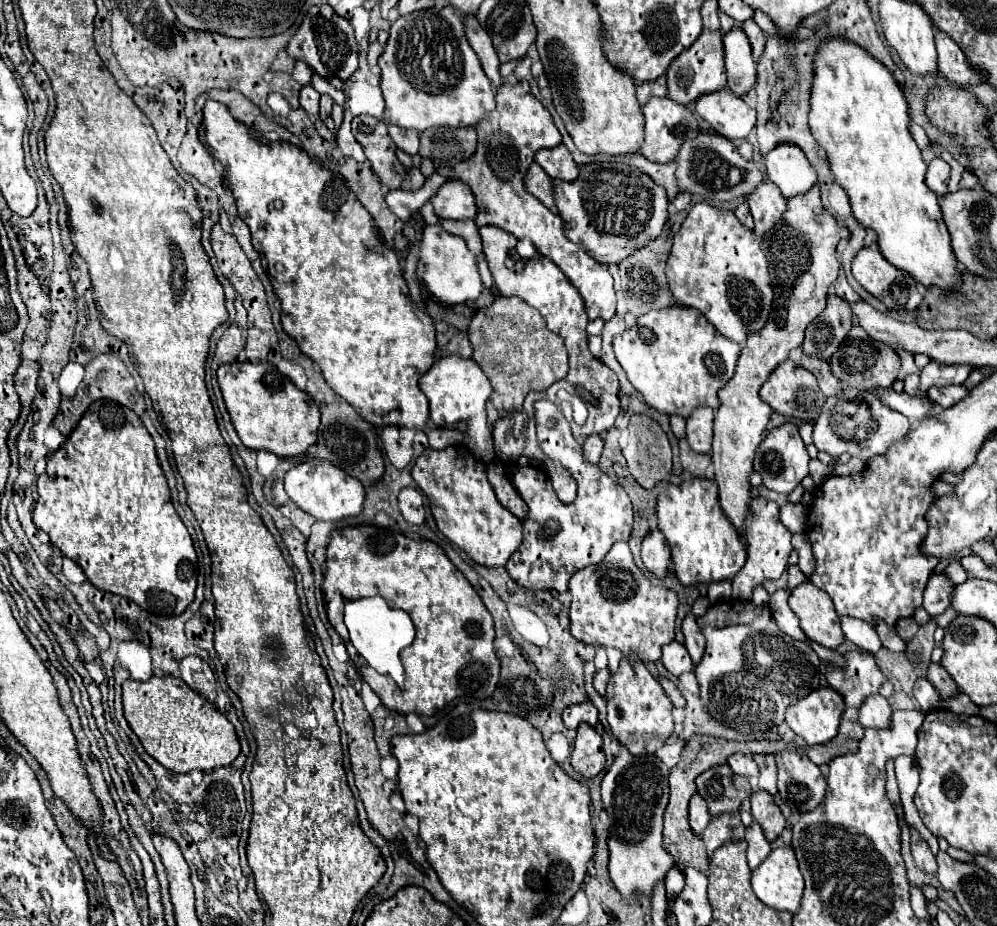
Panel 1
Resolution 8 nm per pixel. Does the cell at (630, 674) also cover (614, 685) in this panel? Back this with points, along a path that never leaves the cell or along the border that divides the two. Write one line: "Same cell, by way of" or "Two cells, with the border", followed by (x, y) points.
Same cell, by way of (622, 679)

